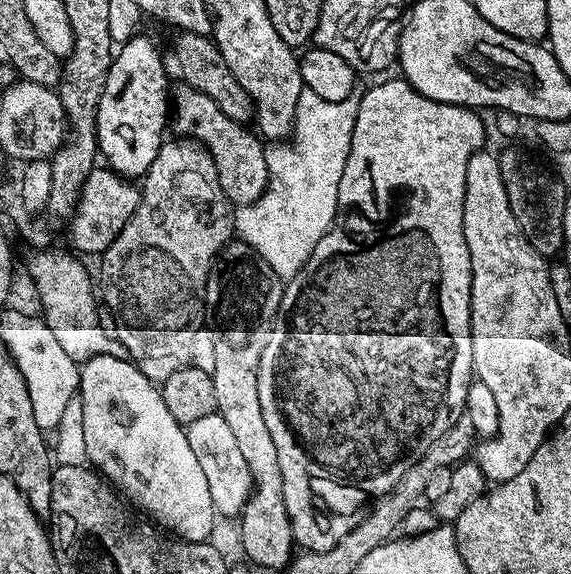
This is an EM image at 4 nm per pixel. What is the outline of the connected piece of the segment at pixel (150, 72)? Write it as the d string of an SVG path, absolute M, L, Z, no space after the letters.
M135 35L114 54L109 79L105 79L105 91L101 91L95 124L99 153L107 156L106 164L114 173L128 179L142 178L160 157L159 148L165 140L163 128L166 130L169 125L167 69L158 47L141 36Z

